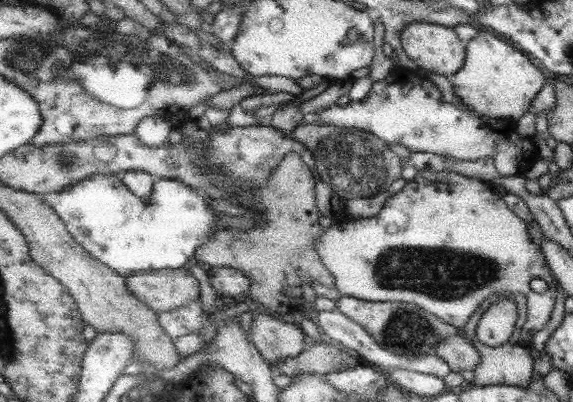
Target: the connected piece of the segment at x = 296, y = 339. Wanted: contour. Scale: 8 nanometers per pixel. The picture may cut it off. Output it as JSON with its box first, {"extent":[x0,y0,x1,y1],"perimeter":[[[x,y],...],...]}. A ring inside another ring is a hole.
{"extent":[249,314,308,364],"perimeter":[[[254,314],[254,320],[249,330],[251,341],[262,354],[262,358],[270,364],[281,362],[281,360],[296,358],[303,352],[303,343],[308,341],[308,338],[298,325],[297,321],[289,318],[278,320],[261,314]]]}

